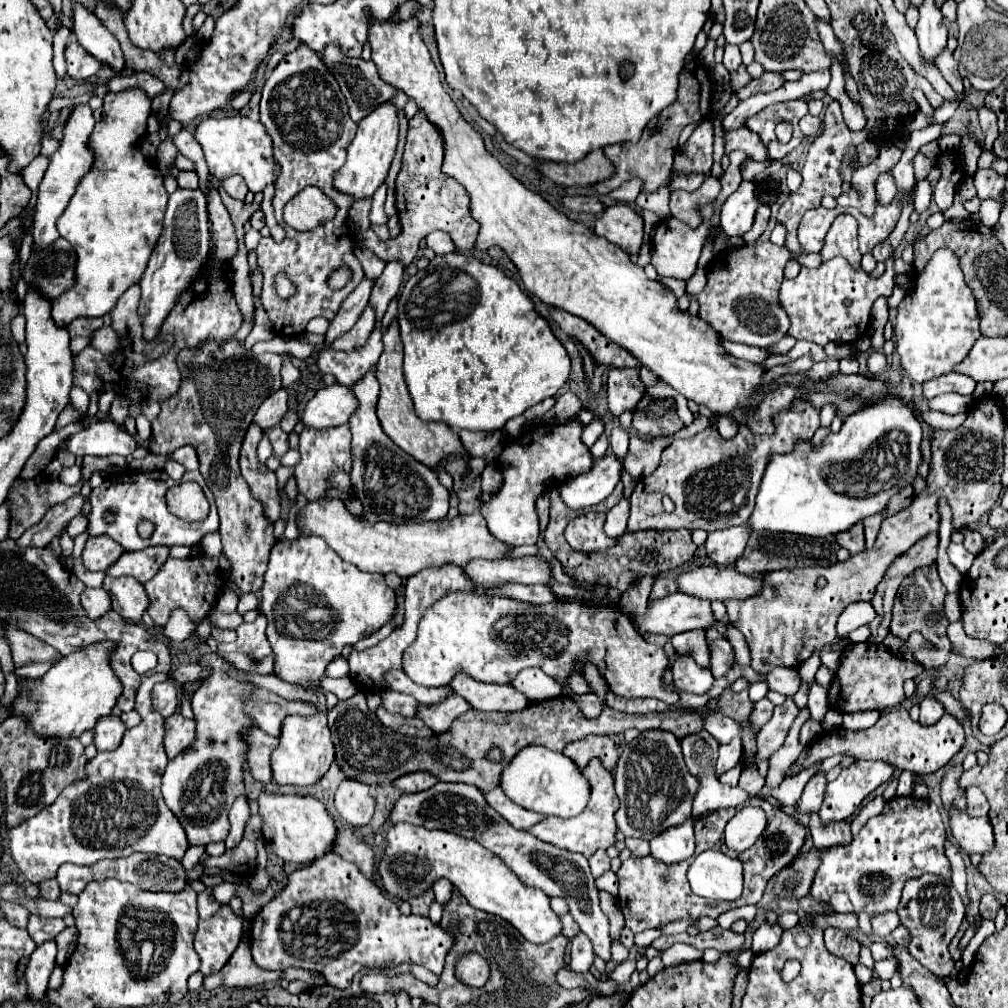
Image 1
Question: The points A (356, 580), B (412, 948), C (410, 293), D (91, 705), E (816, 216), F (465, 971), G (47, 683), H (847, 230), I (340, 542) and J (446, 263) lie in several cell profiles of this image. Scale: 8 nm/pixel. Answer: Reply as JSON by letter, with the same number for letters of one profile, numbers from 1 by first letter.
{"A":1,"B":2,"C":3,"D":4,"E":5,"F":6,"G":4,"H":7,"I":8,"J":3}

